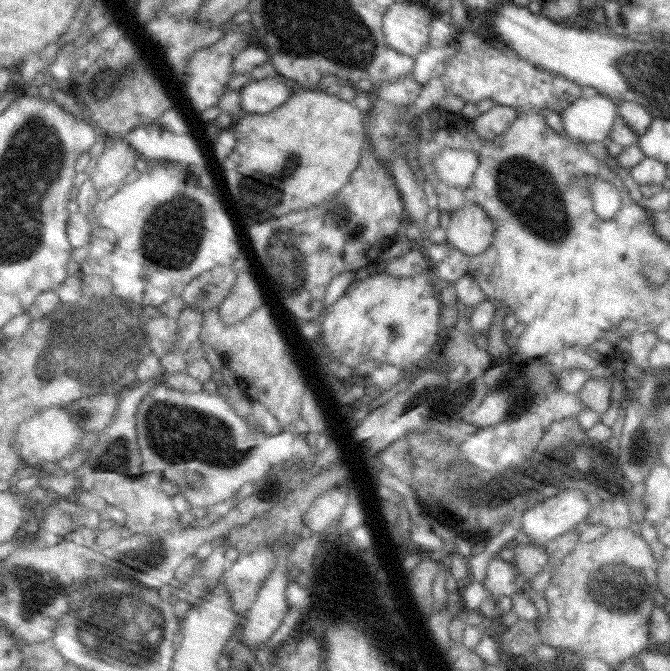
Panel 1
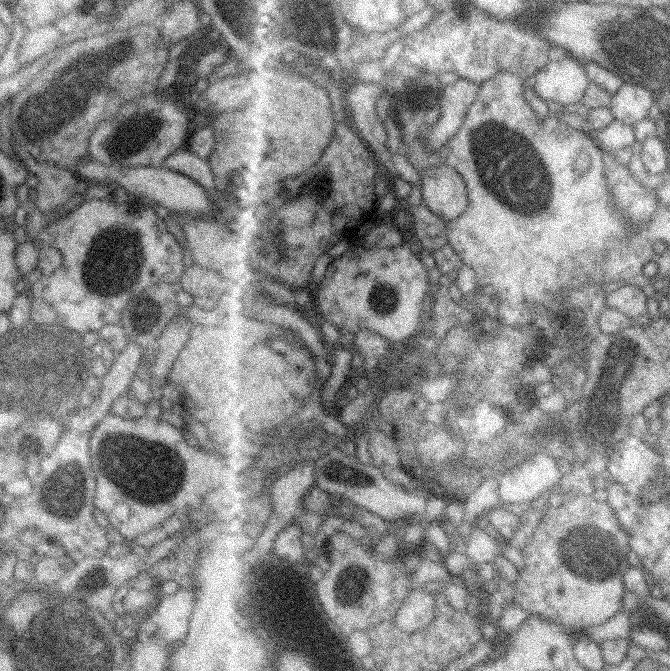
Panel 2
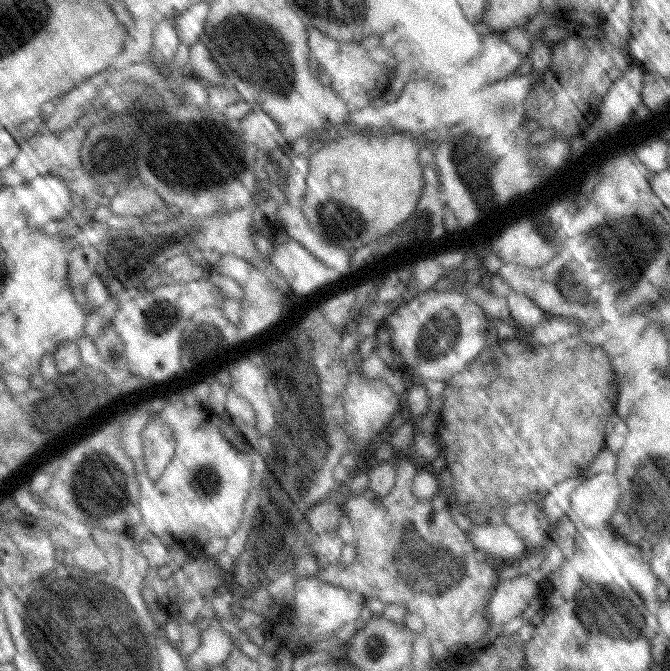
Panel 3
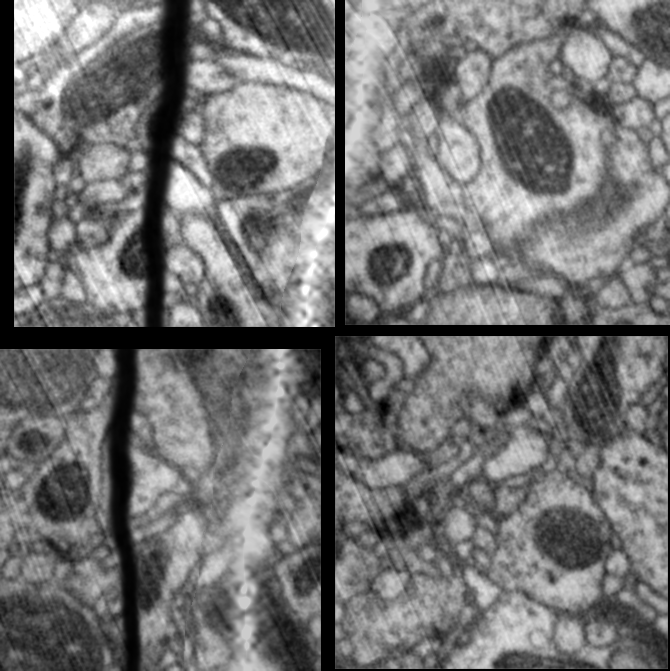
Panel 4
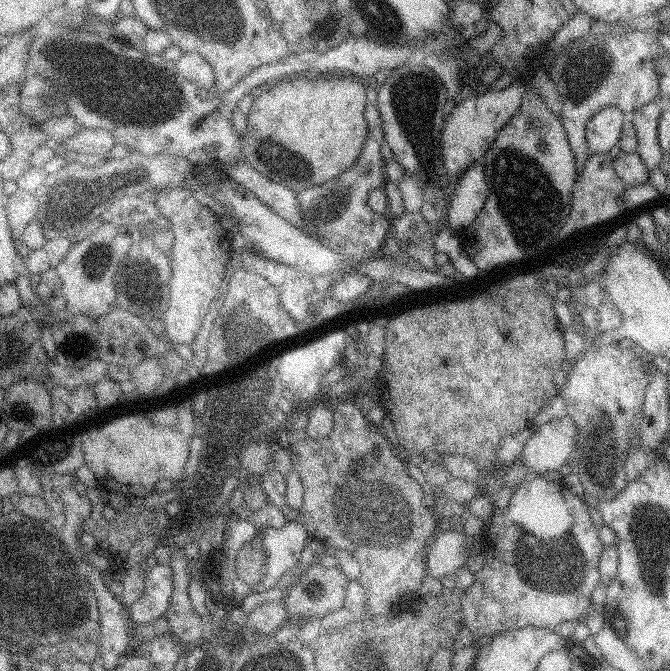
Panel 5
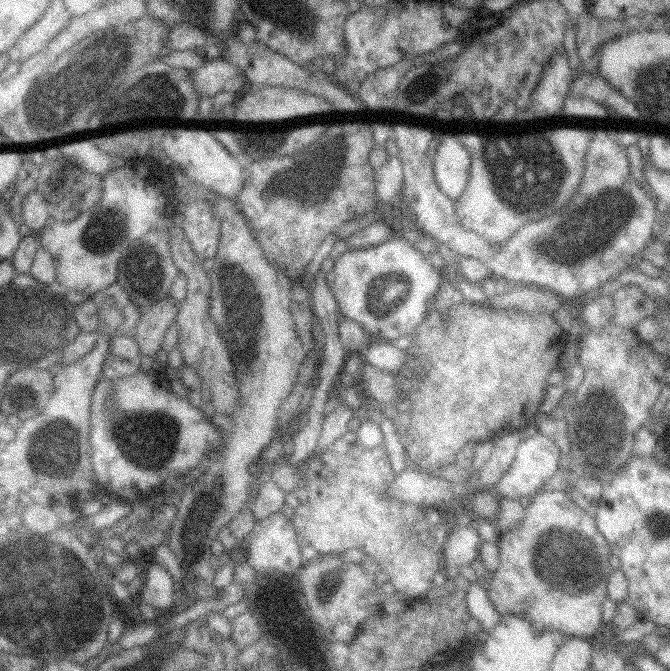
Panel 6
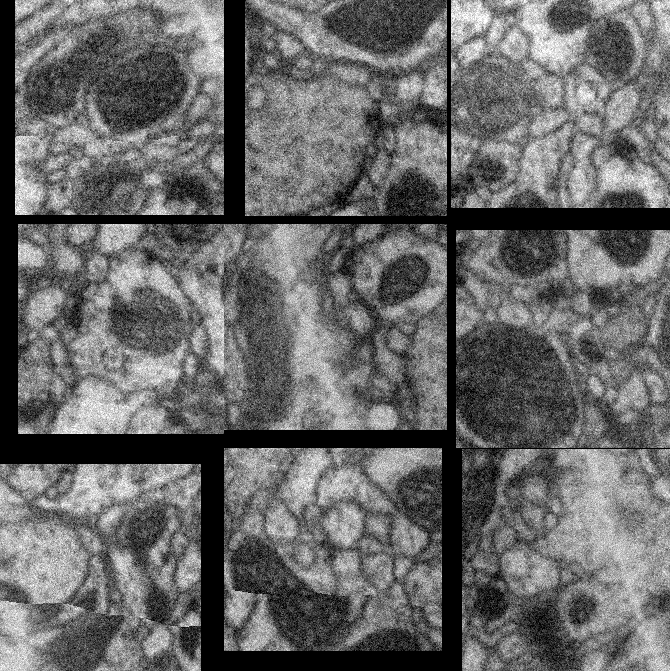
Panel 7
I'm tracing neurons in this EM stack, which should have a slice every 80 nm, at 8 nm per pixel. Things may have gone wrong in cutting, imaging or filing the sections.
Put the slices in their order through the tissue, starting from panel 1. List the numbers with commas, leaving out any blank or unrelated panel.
1, 2, 4, 6, 7, 3, 5

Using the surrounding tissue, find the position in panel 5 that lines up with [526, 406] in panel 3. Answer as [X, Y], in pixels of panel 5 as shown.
[471, 356]

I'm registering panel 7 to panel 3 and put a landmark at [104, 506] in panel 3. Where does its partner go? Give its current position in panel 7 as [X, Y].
[532, 263]

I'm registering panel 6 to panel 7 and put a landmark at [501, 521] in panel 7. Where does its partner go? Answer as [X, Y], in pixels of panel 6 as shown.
[243, 502]

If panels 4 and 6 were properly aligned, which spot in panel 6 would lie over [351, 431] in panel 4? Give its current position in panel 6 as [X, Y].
[361, 450]

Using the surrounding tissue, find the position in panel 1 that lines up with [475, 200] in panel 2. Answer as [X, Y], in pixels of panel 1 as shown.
[498, 233]

